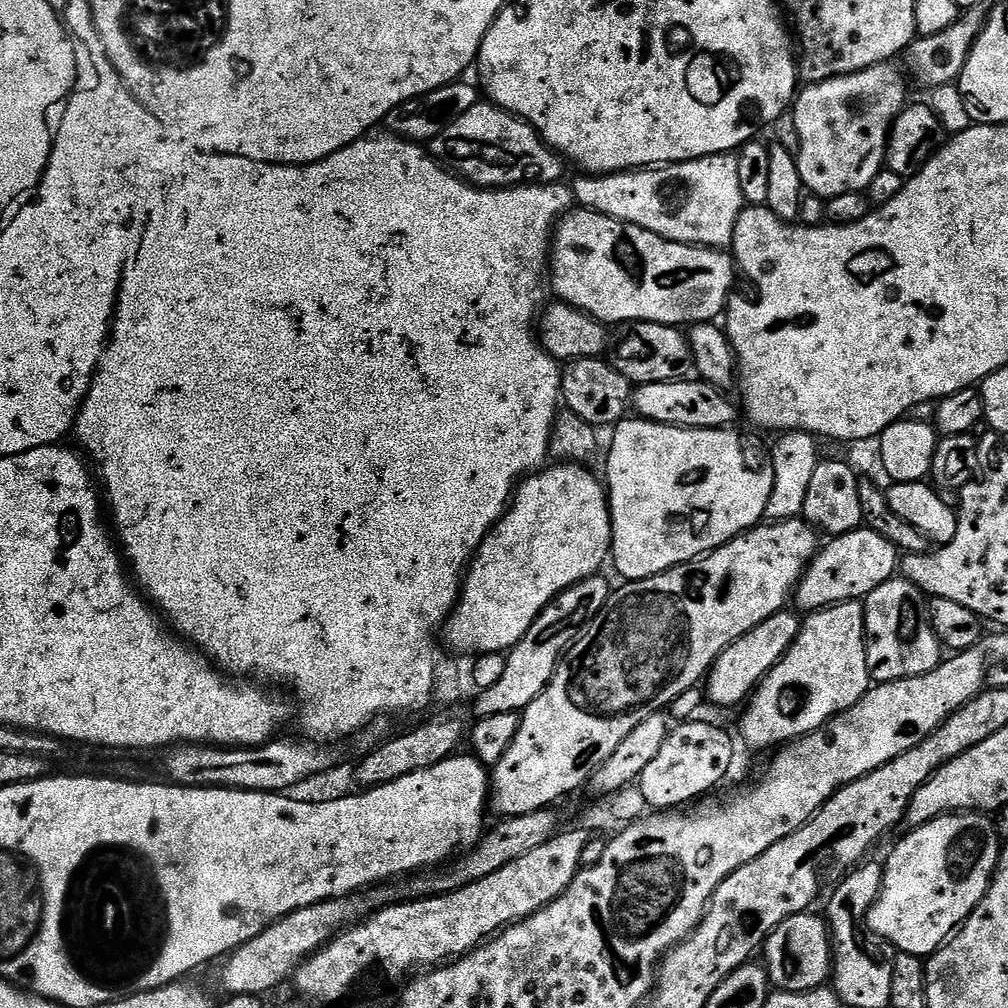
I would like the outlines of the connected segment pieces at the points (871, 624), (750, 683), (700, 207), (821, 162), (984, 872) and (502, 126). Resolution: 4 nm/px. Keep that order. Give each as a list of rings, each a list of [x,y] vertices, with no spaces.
[[[903,578],[887,580],[864,597],[864,638],[868,645],[868,675],[885,684],[932,672],[942,663],[942,645],[934,634],[930,604],[923,588]]]
[[[785,610],[766,618],[766,622],[754,626],[750,634],[742,634],[738,642],[731,644],[716,659],[706,677],[706,700],[709,705],[712,703],[720,708],[732,708],[735,704],[743,705],[751,697],[756,685],[786,655],[798,638],[802,620],[795,611],[791,611]]]
[[[725,154],[723,156],[707,156],[701,160],[687,160],[681,164],[670,164],[667,166],[653,166],[647,170],[633,170],[631,172],[615,172],[613,176],[590,176],[587,174],[577,175],[577,180],[570,184],[575,203],[581,209],[600,212],[604,216],[609,216],[615,220],[621,220],[627,224],[638,226],[642,230],[650,230],[658,234],[663,240],[673,240],[679,244],[695,244],[702,248],[727,249],[734,238],[734,226],[738,222],[738,214],[745,208],[742,198],[742,185],[738,182],[738,162],[735,155]]]
[[[892,62],[876,64],[861,72],[830,78],[820,84],[809,84],[799,89],[790,109],[800,139],[800,149],[794,155],[804,187],[811,195],[831,198],[851,192],[867,193],[870,182],[874,182],[874,174],[885,167],[892,123],[910,100],[908,84],[896,66]]]
[[[949,814],[947,816],[939,816],[936,820],[930,821],[929,824],[922,824],[911,829],[909,836],[904,836],[896,844],[896,849],[888,856],[888,864],[883,865],[884,869],[884,885],[880,891],[880,896],[876,899],[876,905],[868,912],[868,927],[876,933],[882,940],[888,941],[893,948],[900,952],[905,952],[911,956],[927,958],[933,952],[943,946],[945,940],[953,935],[959,929],[961,924],[966,922],[966,918],[970,918],[970,914],[978,906],[978,902],[982,902],[982,898],[988,893],[988,887],[992,881],[992,875],[996,872],[996,867],[1000,861],[1000,849],[1002,847],[1002,837],[996,831],[996,825],[987,815],[984,814]]]
[[[491,102],[468,108],[456,121],[449,123],[436,140],[431,141],[430,151],[445,169],[478,188],[515,188],[525,184],[558,184],[565,178],[566,161],[552,149],[525,120]]]

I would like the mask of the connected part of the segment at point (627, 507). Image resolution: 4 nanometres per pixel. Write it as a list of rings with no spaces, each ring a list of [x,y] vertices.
[[[625,418],[615,425],[612,445],[608,448],[608,507],[612,510],[612,551],[611,563],[616,563],[618,571],[624,575],[625,581],[645,580],[651,576],[662,574],[680,564],[689,564],[691,560],[698,560],[701,556],[715,552],[723,544],[729,544],[736,536],[743,536],[745,532],[757,527],[765,519],[767,502],[774,490],[774,466],[769,449],[760,444],[747,444],[738,433],[726,428],[675,428],[669,424],[656,424],[652,420],[643,418]]]

